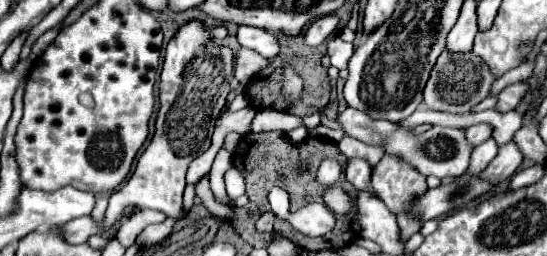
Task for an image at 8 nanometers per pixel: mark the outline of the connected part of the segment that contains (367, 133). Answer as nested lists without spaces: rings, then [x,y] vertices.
[[[346,109],[342,115],[338,115],[338,123],[344,127],[346,135],[366,143],[366,145],[384,145],[386,153],[396,153],[410,165],[414,165],[422,175],[436,175],[440,179],[444,177],[460,177],[466,173],[470,165],[470,155],[472,155],[472,145],[468,145],[468,139],[464,135],[464,129],[452,129],[452,127],[440,127],[434,125],[426,133],[412,135],[412,129],[400,129],[398,125],[384,121],[384,119],[370,119],[366,113],[356,111],[356,109]]]

